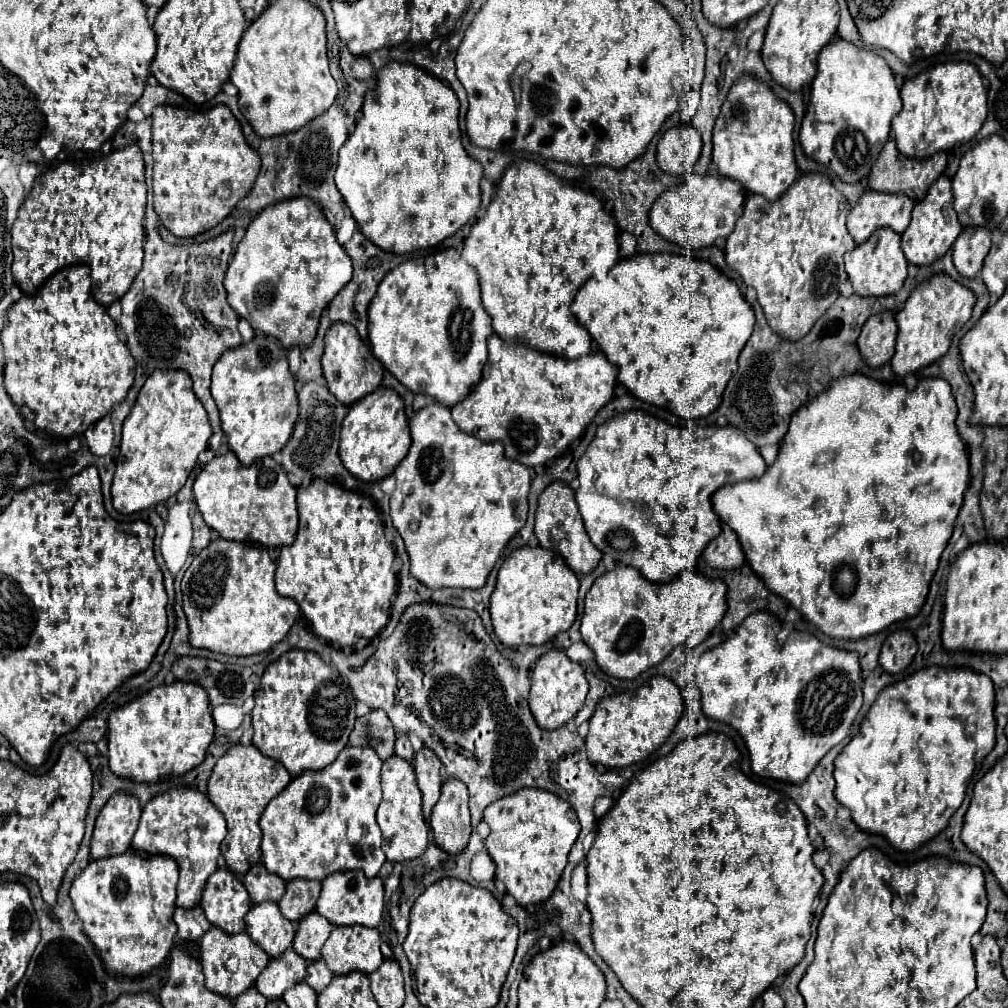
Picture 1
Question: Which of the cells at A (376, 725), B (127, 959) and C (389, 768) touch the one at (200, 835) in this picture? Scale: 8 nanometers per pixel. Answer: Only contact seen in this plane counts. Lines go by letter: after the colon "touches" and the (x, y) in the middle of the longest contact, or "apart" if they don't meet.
A: apart
B: touches (173, 859)
C: apart

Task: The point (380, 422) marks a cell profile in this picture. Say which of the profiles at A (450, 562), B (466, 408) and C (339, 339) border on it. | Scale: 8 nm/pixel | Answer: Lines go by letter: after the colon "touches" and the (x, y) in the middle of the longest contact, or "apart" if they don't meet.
A: touches (409, 446)
B: apart
C: touches (364, 395)

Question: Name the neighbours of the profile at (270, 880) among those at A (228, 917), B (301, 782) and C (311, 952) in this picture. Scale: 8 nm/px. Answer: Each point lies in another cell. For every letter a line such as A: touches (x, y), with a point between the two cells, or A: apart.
A: touches (246, 893)
B: touches (272, 872)
C: apart

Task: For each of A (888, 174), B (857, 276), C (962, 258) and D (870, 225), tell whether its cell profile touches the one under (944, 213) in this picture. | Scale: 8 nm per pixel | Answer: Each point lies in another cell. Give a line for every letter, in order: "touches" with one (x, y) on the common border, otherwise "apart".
A: touches (929, 188)
B: touches (902, 250)
C: touches (955, 240)
D: touches (910, 219)

